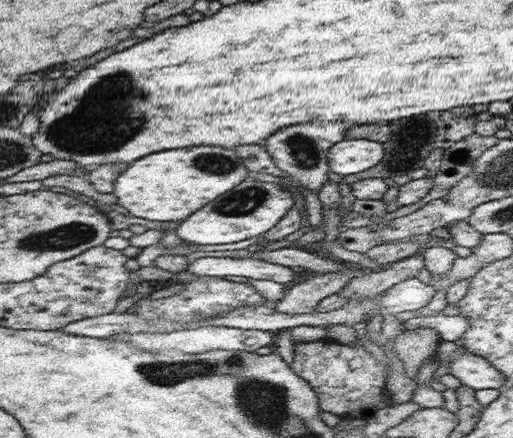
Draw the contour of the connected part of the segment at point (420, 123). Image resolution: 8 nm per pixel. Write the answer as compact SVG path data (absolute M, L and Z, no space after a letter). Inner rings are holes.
M413 115L412 117L398 119L398 121L380 121L376 125L368 125L366 129L372 133L370 139L376 140L385 147L384 157L376 164L376 167L354 173L354 175L345 175L341 182L352 185L354 182L366 178L388 179L388 177L391 177L397 183L397 186L403 186L413 180L408 172L411 169L424 167L425 159L433 150L432 141L434 140L436 127L435 122L428 115ZM382 125L386 125L386 127L382 127Z

